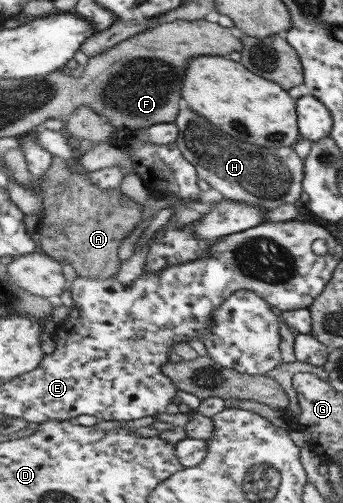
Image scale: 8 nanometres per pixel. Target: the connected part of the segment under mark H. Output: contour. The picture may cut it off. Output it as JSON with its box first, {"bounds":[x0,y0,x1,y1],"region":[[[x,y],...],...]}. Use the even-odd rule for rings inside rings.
{"bounds":[176,108,305,210],"region":[[[183,108],[177,121],[179,138],[176,143],[189,162],[196,165],[198,175],[212,188],[223,193],[225,199],[246,202],[266,210],[275,210],[283,204],[300,207],[299,198],[304,191],[305,163],[293,147],[263,147],[241,142],[227,136],[191,108]]]}

